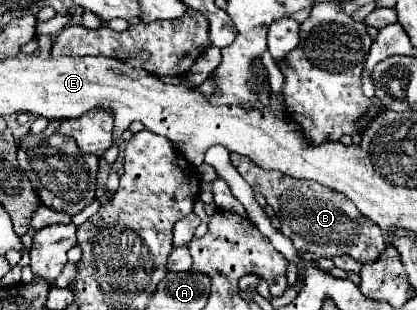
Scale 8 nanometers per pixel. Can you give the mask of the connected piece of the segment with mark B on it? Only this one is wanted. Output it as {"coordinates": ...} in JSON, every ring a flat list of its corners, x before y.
{"coordinates":[[232,154,232,164,254,188,254,192,260,192,268,200,268,206,272,206,274,214,282,222,282,234,292,238,292,244,296,246,302,260,314,262,320,258,346,254,360,264,368,264,378,260,378,256,384,252,382,230,374,222,368,222,368,218,364,218,356,206,344,198,344,194,338,194,312,180,294,180,274,170,268,172,240,154]]}

